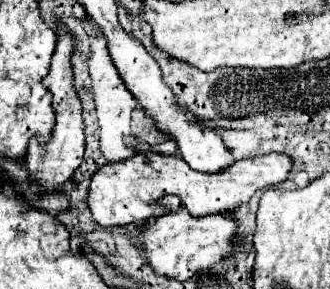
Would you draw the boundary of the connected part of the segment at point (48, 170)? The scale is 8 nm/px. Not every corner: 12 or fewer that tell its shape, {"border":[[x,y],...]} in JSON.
{"border":[[61,31],[43,85],[57,123],[31,141],[25,165],[47,193],[63,187],[85,151],[81,103],[71,83],[73,41]]}

